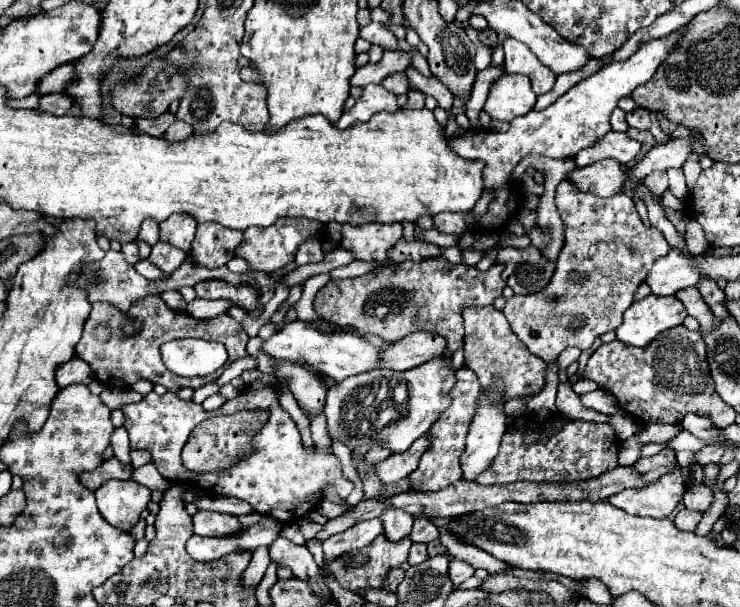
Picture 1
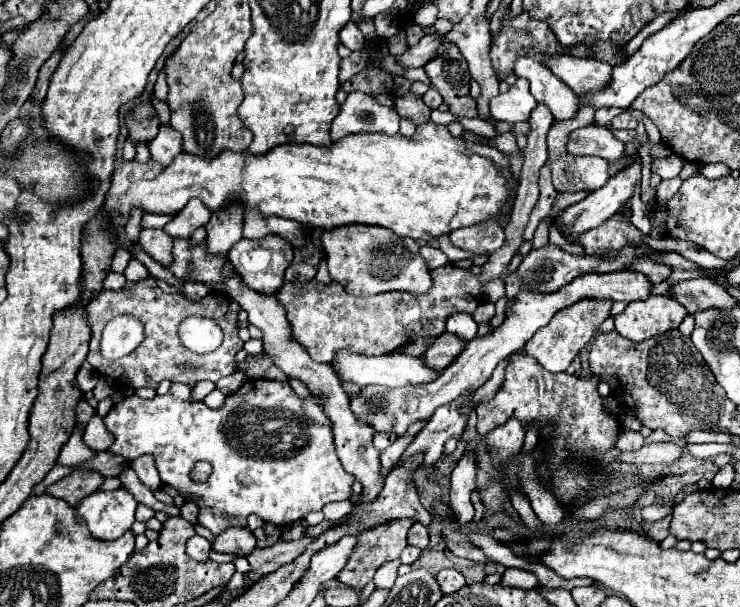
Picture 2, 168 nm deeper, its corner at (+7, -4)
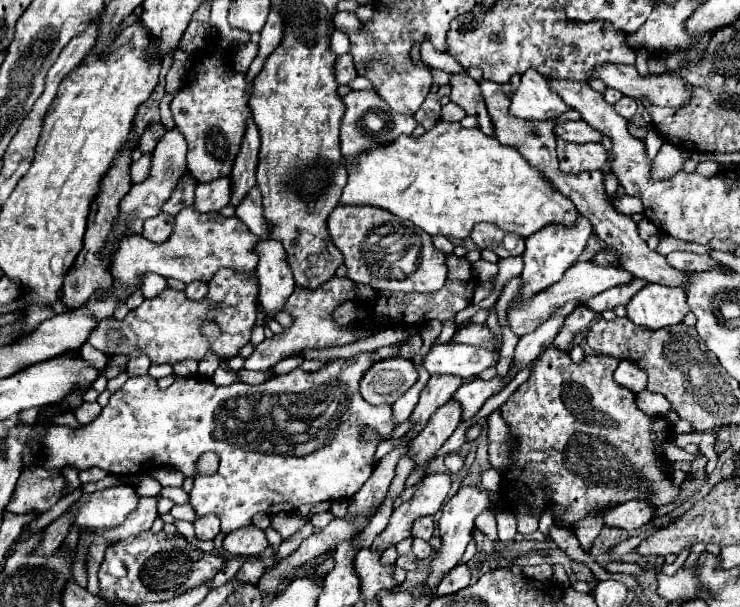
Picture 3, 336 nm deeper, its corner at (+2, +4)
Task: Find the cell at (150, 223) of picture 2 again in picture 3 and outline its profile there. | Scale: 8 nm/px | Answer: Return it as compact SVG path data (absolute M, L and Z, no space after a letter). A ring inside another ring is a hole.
M186 172L182 176L182 180L178 182L178 186L174 188L170 200L162 206L162 212L168 212L170 216L176 216L182 208L192 206L192 202L194 202L194 188L196 188L194 176L190 176L190 172Z

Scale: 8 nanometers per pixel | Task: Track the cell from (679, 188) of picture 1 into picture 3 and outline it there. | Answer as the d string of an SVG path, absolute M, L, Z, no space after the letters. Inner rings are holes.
M708 160L708 161L701 162L697 166L695 172L706 177L712 177L716 175L716 173L720 172L720 170L721 168L717 163Z

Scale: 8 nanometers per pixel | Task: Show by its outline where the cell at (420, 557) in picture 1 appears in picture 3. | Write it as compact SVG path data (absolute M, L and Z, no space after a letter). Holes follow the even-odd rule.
M416 538L416 540L414 540L414 544L412 544L412 552L414 552L414 556L416 556L416 558L420 558L420 560L422 560L422 558L428 558L434 550L430 548L430 544L428 544L428 542L424 542L424 540L418 540L418 538Z

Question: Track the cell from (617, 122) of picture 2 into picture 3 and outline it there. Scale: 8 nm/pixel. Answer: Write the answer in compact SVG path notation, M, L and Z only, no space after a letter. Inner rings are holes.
M622 96L622 98L614 104L614 108L616 108L616 112L618 112L620 116L624 116L626 120L630 120L630 118L634 116L634 112L636 112L636 100L634 100L634 98L628 98L628 96Z

